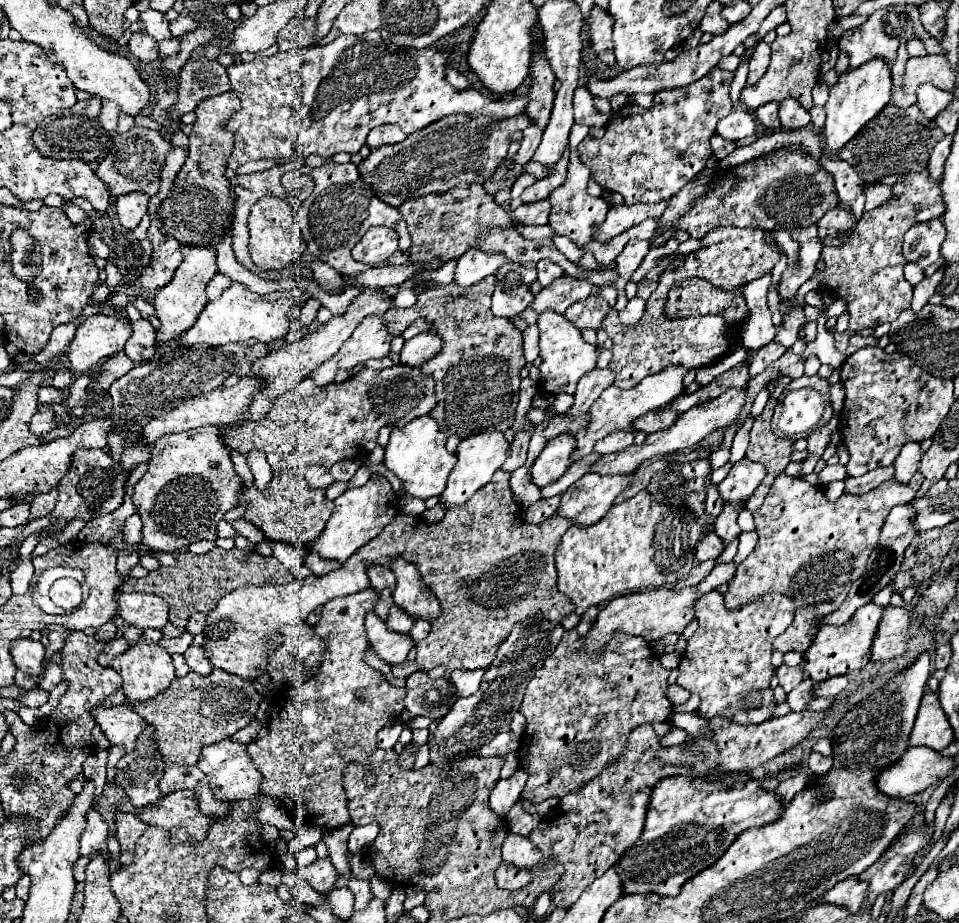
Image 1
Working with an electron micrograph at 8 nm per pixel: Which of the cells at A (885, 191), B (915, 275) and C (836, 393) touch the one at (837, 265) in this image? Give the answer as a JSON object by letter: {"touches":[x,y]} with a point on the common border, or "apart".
{"A":{"touches":[883,204]},"B":{"touches":[905,276]},"C":"apart"}

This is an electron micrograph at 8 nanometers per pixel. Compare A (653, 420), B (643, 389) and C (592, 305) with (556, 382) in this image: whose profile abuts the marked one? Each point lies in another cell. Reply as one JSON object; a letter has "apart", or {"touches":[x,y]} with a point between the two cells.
{"A":"apart","B":"apart","C":{"touches":[571,322]}}

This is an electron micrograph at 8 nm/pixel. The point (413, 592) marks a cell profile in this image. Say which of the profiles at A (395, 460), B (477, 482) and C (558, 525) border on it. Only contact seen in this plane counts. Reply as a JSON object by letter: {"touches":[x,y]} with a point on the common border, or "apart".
{"A":"apart","B":"apart","C":{"touches":[424,584]}}

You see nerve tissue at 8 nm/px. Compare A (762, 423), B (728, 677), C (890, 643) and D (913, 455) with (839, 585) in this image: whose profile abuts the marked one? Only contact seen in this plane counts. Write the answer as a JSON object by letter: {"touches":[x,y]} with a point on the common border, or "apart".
{"A":{"touches":[767,492]},"B":{"touches":[759,598]},"C":"apart","D":{"touches":[907,482]}}

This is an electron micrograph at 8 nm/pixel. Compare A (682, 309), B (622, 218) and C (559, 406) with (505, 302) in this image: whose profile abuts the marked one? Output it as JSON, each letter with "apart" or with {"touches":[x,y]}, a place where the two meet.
{"A":"apart","B":"apart","C":"apart"}

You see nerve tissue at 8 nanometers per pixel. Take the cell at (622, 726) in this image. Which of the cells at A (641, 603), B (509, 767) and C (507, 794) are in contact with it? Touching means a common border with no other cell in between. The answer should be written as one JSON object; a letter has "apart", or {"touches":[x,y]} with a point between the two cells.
{"A":{"touches":[609,640]},"B":{"touches":[518,758]},"C":{"touches":[526,781]}}

